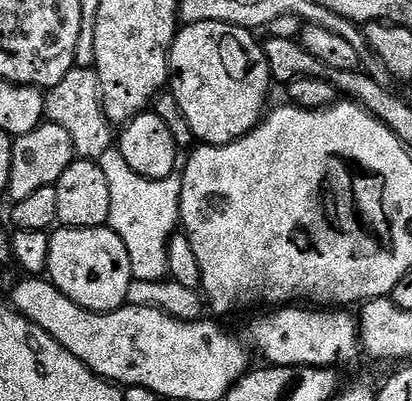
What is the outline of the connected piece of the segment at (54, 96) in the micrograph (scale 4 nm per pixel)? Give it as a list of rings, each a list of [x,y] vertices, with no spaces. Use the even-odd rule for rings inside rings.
[[[75,66],[70,73],[66,73],[62,81],[45,96],[45,118],[51,123],[61,125],[70,133],[79,158],[99,161],[104,153],[113,148],[114,129],[101,103],[100,82],[95,68]]]

